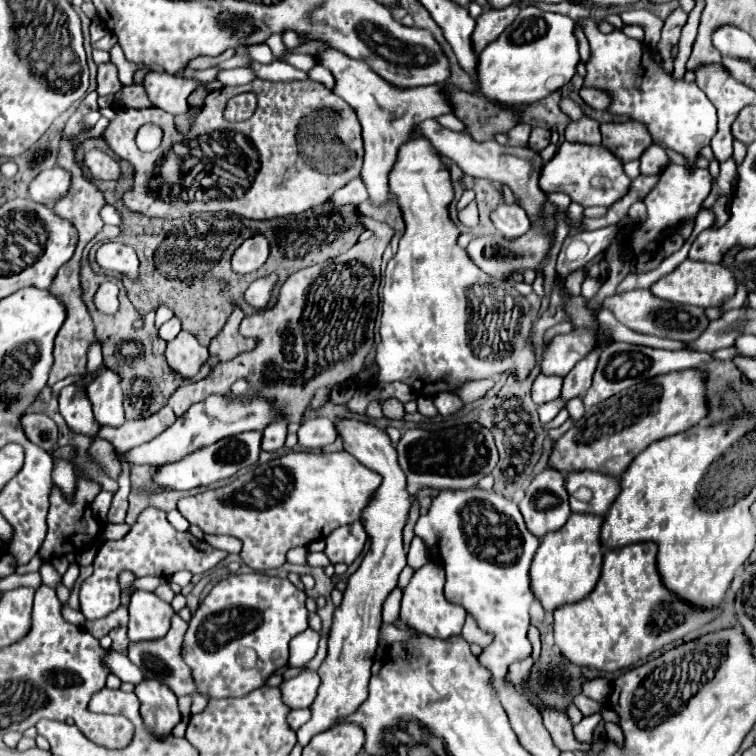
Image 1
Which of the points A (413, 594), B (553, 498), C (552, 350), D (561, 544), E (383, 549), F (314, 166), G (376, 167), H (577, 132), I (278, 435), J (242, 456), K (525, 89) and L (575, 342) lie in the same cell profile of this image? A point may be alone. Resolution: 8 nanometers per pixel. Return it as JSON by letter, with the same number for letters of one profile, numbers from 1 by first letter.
{"A":1,"B":2,"C":3,"D":4,"E":5,"F":6,"G":7,"H":8,"I":9,"J":10,"K":11,"L":3}

